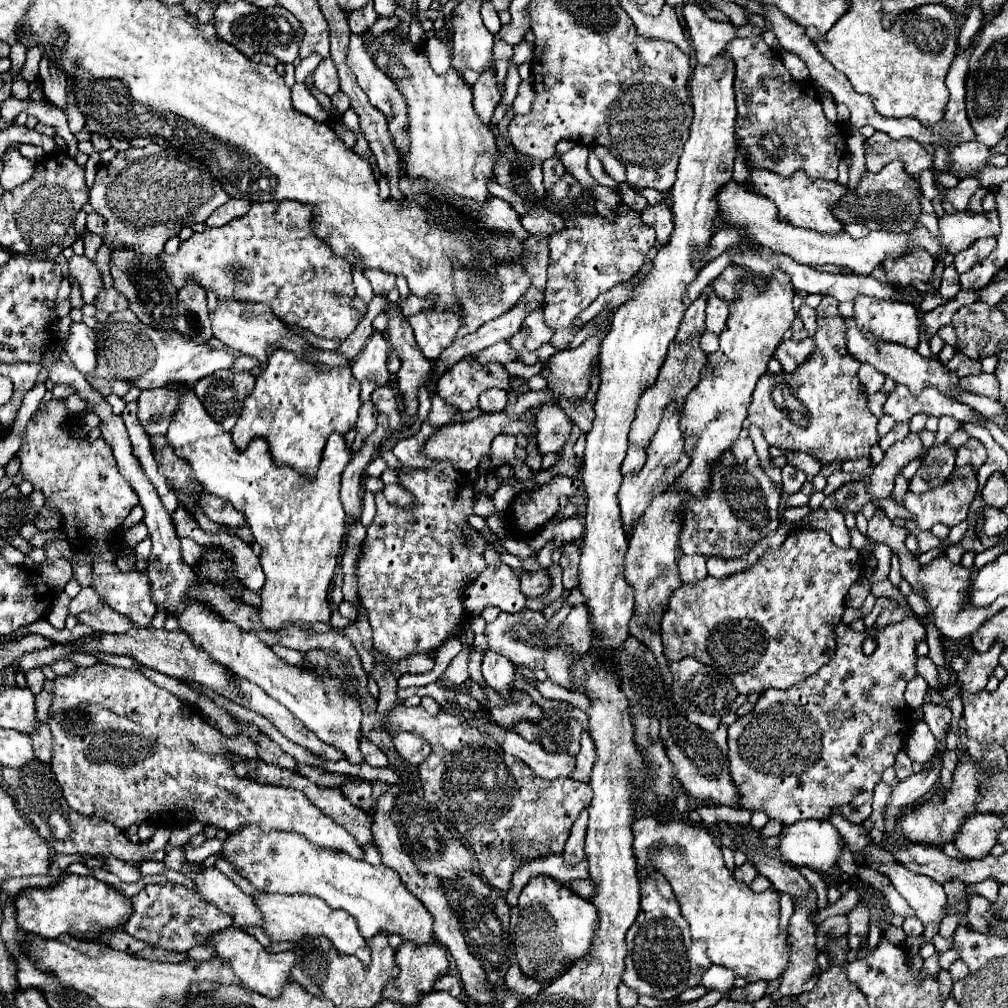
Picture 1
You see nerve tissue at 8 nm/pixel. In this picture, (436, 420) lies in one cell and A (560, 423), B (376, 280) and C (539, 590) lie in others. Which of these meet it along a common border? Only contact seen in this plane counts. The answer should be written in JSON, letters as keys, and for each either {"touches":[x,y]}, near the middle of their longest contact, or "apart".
{"A":"apart","B":"apart","C":"apart"}

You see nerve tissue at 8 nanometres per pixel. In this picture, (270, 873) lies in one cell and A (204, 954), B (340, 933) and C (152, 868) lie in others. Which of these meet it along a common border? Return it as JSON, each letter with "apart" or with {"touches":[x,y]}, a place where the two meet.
{"A":"apart","B":{"touches":[325,902]},"C":"apart"}

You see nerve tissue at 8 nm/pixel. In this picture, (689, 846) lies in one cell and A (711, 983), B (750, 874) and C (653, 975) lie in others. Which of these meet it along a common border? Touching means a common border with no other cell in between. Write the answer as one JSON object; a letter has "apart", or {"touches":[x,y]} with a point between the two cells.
{"A":{"touches":[726,967]},"B":{"touches":[739,880]},"C":{"touches":[680,909]}}

